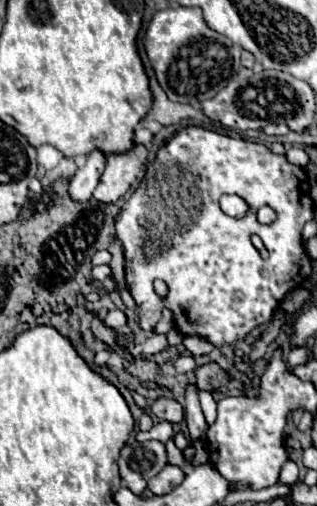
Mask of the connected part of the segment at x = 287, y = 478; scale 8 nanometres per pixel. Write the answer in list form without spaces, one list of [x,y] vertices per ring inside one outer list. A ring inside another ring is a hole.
[[[285,461],[285,465],[281,467],[281,473],[279,473],[279,483],[281,485],[293,485],[299,477],[299,469],[295,465],[295,461]]]

